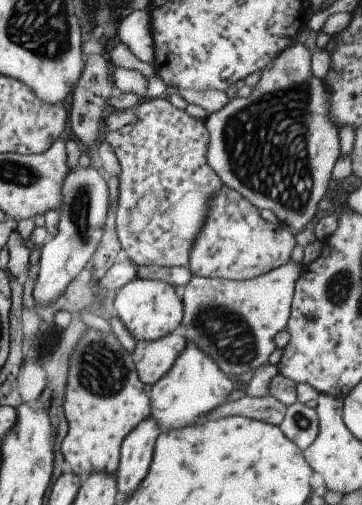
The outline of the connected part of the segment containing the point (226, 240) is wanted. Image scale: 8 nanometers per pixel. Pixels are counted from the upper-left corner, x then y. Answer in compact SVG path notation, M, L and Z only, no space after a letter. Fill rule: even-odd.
M222 185L222 188L210 198L210 212L206 214L202 232L198 232L198 236L194 238L187 264L192 276L243 281L288 264L294 245L295 235L285 224L280 221L276 221L274 224L266 222L260 216L260 211L256 210L246 198L238 196L236 190L230 190L228 186Z

